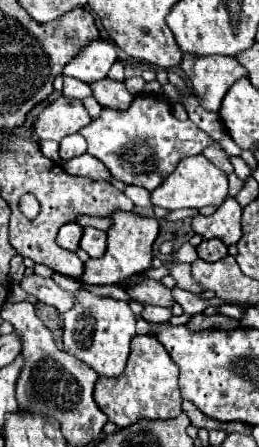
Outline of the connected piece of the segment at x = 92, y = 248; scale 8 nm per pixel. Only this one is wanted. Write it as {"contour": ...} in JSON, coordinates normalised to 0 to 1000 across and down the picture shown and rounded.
{"contour":[[[328,510],[320,532],[313,532],[313,555],[351,573],[351,577],[390,577],[413,559],[413,523],[367,510]]]}

